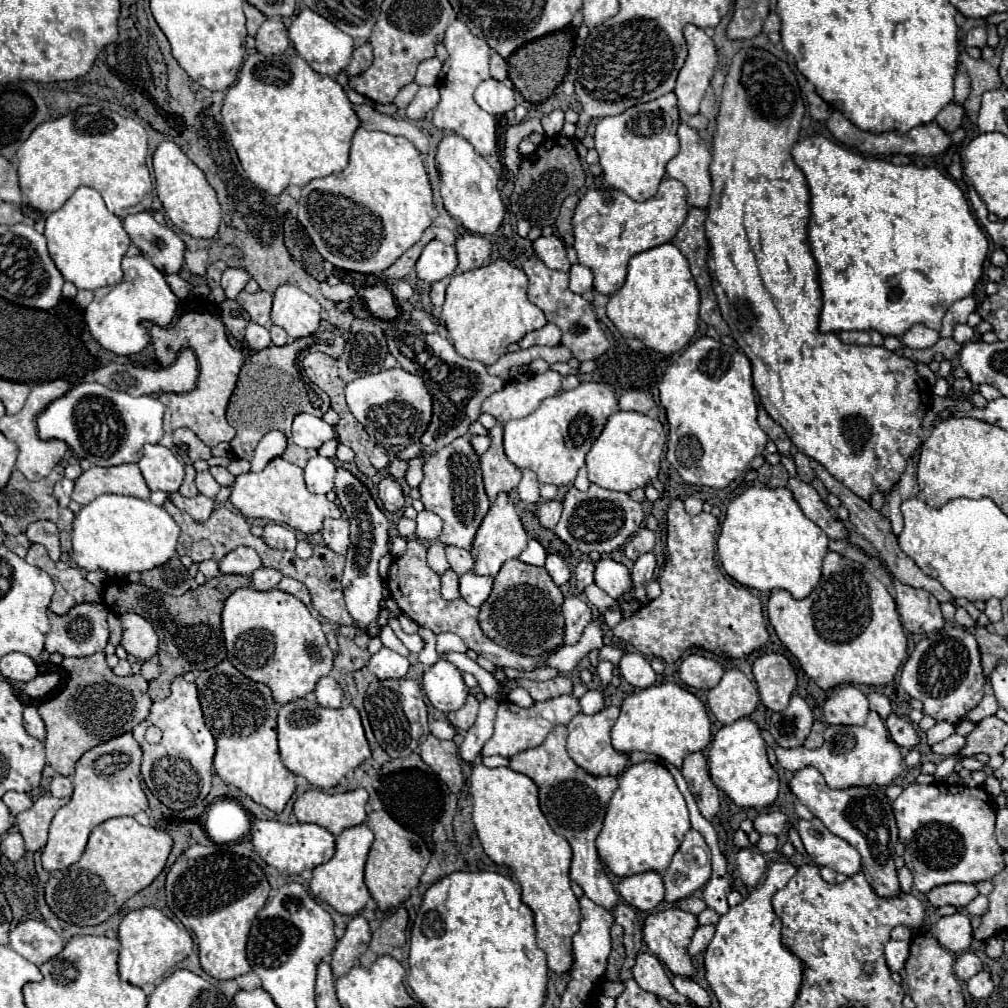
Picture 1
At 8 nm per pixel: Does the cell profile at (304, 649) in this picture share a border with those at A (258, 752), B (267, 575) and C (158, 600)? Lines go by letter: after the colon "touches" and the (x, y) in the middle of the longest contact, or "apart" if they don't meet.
A: touches (252, 680)
B: touches (262, 590)
C: touches (220, 617)

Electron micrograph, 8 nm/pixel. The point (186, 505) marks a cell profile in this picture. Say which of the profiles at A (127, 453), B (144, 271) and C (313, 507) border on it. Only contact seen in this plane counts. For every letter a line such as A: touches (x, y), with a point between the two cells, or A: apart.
A: apart
B: apart
C: touches (229, 495)

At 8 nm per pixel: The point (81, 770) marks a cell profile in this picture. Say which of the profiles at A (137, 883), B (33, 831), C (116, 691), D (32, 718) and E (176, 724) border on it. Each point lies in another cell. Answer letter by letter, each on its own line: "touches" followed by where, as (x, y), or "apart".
A: touches (87, 840)
B: touches (58, 810)
C: touches (94, 747)
D: apart
E: touches (141, 752)

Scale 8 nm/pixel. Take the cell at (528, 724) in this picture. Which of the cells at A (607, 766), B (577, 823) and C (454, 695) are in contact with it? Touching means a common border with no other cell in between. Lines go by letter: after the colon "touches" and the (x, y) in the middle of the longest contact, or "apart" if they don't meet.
A: touches (573, 717)
B: touches (537, 745)
C: apart

